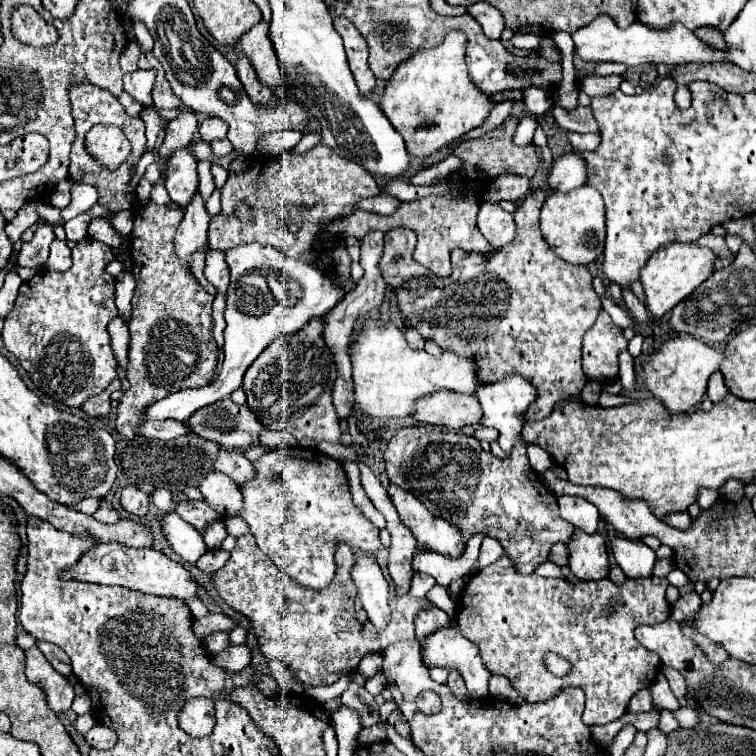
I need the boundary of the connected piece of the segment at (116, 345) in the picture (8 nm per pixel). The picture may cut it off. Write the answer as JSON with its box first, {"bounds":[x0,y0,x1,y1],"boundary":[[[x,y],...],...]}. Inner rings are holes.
{"bounds":[109,315,130,369],"boundary":[[[117,315],[109,321],[109,335],[111,348],[117,363],[124,369],[128,365],[128,346],[130,341],[129,325]]]}

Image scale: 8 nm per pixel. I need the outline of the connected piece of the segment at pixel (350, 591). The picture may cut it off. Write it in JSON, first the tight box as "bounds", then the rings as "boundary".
{"bounds":[213,533,427,685],"boundary":[[[247,533],[237,539],[237,547],[231,551],[229,561],[213,575],[213,581],[219,597],[253,621],[261,651],[267,659],[281,659],[305,685],[331,685],[343,673],[353,671],[369,651],[383,651],[387,645],[405,639],[413,641],[413,621],[427,607],[427,599],[415,599],[409,594],[396,596],[391,591],[391,623],[379,639],[373,639],[371,623],[361,625],[355,619],[353,595],[357,595],[357,587],[351,579],[353,563],[355,553],[343,545],[337,557],[335,579],[325,591],[297,587],[293,579],[277,571],[273,561],[259,551],[253,535]]]}

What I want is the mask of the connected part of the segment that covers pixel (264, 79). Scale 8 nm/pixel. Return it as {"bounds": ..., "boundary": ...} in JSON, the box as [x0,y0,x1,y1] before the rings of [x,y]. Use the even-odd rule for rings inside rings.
{"bounds":[235,21,283,87],"boundary":[[[261,21],[261,23],[253,25],[239,39],[235,51],[245,53],[251,59],[261,83],[265,83],[269,87],[279,87],[283,83],[281,67],[277,63],[277,55],[269,41],[269,23]]]}

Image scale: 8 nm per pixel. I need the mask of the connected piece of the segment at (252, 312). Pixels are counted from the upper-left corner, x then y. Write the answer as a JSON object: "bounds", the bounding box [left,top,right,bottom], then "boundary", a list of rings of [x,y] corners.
{"bounds":[147,243,345,421],"boundary":[[[249,243],[237,245],[225,251],[225,261],[231,271],[231,285],[227,291],[227,309],[225,309],[225,361],[217,379],[199,389],[185,389],[173,393],[147,409],[147,419],[179,419],[185,421],[197,409],[217,403],[231,395],[231,391],[243,385],[243,375],[247,367],[261,355],[261,351],[281,335],[295,333],[303,329],[313,317],[329,313],[337,301],[343,299],[345,291],[335,287],[329,277],[325,277],[315,267],[285,257],[277,247]]]}

